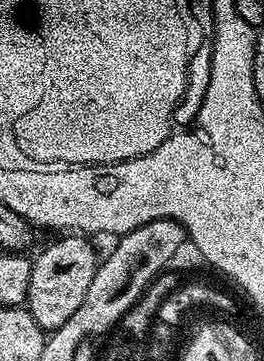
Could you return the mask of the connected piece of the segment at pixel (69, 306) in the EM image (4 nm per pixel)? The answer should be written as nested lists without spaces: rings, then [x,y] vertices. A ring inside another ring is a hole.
[[[65,233],[54,239],[57,240],[47,244],[35,255],[31,269],[31,289],[27,289],[27,306],[31,317],[35,317],[46,333],[59,329],[59,325],[75,317],[75,309],[83,305],[83,297],[87,297],[87,285],[91,285],[91,277],[95,277],[99,262],[99,254],[84,234]]]

